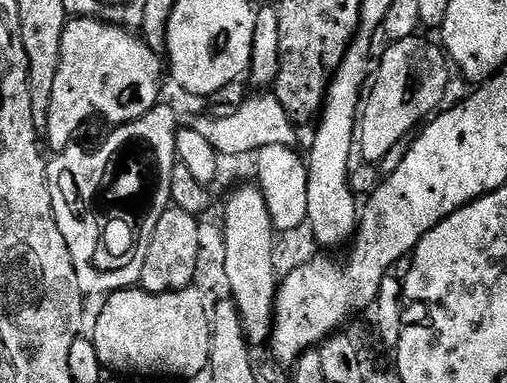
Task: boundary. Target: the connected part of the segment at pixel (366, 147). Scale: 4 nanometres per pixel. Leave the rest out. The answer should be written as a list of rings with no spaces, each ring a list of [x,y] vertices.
[[[413,34],[405,40],[392,42],[383,60],[380,63],[378,60],[357,124],[357,151],[363,154],[364,164],[378,165],[393,145],[403,143],[424,120],[444,106],[449,60],[438,42],[419,38],[418,34]]]

